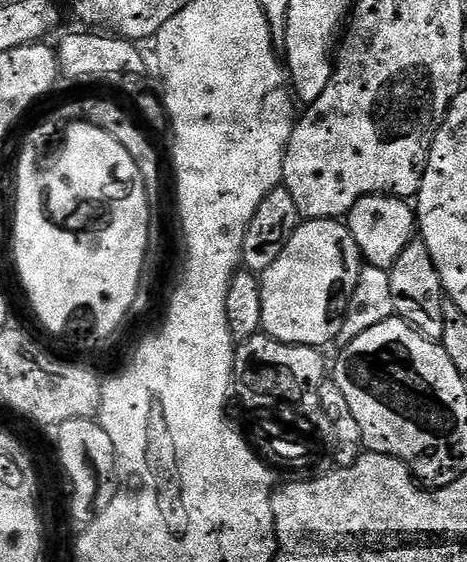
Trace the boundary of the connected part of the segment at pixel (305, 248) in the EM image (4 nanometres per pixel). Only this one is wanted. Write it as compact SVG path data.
M339 219L334 220L304 220L294 230L290 242L286 242L286 250L282 250L282 255L274 261L274 266L270 266L260 276L260 289L262 290L262 332L263 335L274 338L283 344L293 344L294 346L306 346L307 348L327 349L327 344L331 345L335 341L337 334L342 330L342 322L348 311L348 303L354 294L354 286L358 286L358 274L362 267L362 257L358 250L358 242L354 242L354 234L350 234L347 223Z

